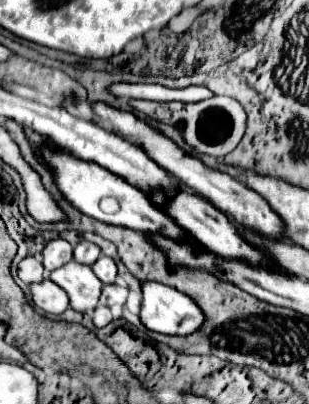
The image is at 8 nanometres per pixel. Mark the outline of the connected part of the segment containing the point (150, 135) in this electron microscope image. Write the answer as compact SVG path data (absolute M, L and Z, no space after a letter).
M95 103L93 105L93 113L95 113L95 121L109 121L121 135L135 135L139 137L141 141L141 147L147 151L147 155L157 163L161 165L165 171L171 171L171 175L175 175L183 185L195 189L199 195L203 195L209 203L213 203L219 211L223 211L225 215L229 215L239 227L247 229L247 231L253 231L261 237L269 237L269 239L279 239L283 241L285 239L285 227L283 227L283 221L279 215L275 215L269 207L269 203L259 195L255 193L253 189L249 189L247 185L241 185L237 183L233 177L229 177L227 173L221 173L221 171L215 171L215 169L209 169L207 165L203 165L199 159L193 159L189 155L185 155L171 139L167 139L165 135L161 135L159 131L151 129L145 121L137 119L133 113L129 111L121 111L121 109L113 109L105 103Z

